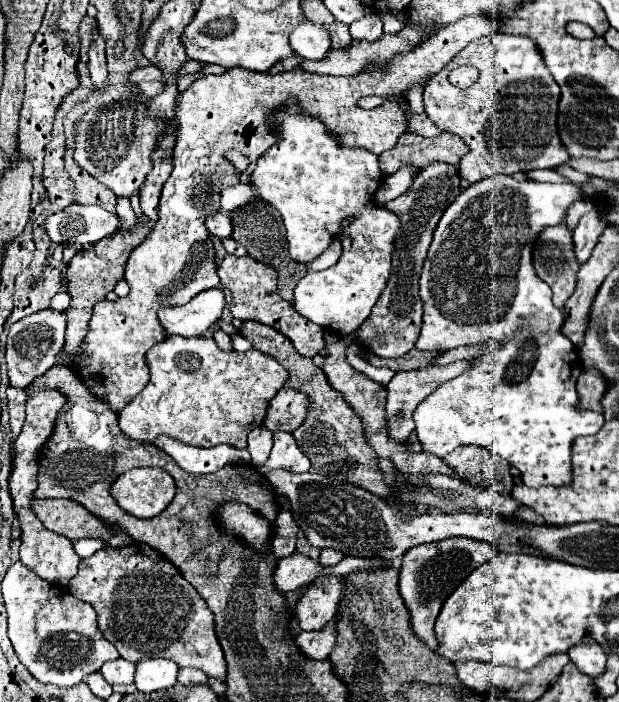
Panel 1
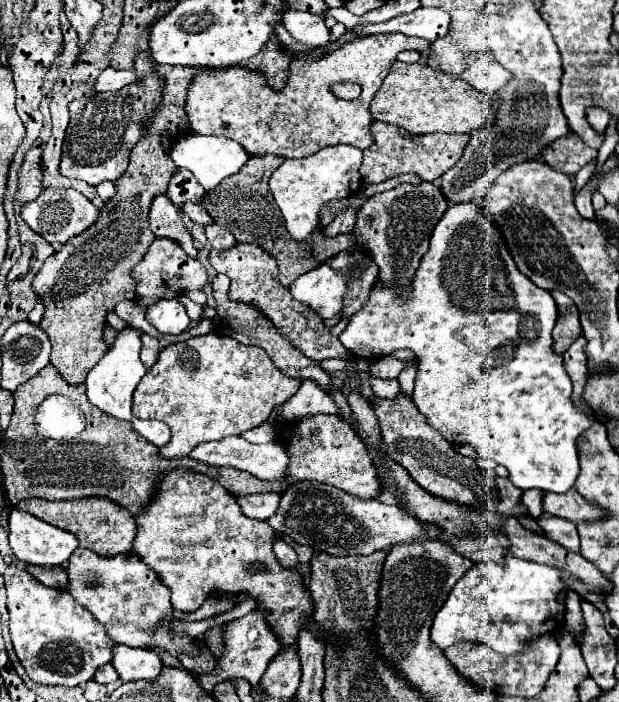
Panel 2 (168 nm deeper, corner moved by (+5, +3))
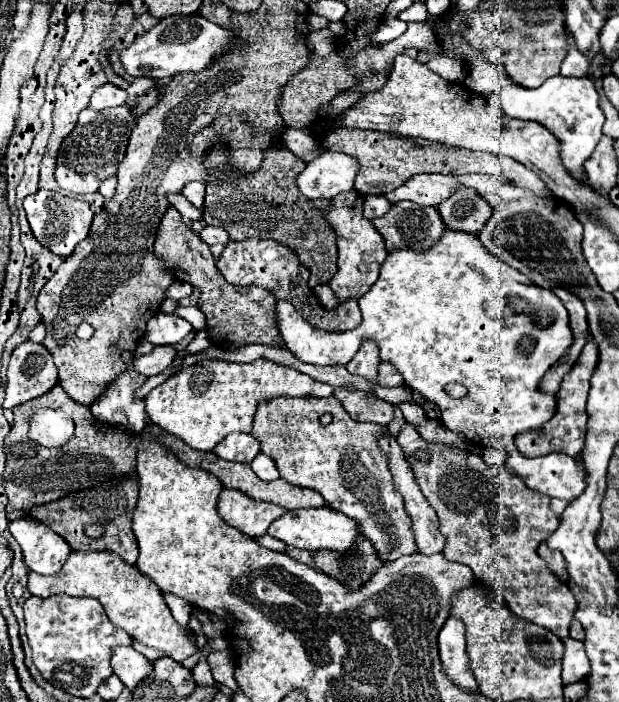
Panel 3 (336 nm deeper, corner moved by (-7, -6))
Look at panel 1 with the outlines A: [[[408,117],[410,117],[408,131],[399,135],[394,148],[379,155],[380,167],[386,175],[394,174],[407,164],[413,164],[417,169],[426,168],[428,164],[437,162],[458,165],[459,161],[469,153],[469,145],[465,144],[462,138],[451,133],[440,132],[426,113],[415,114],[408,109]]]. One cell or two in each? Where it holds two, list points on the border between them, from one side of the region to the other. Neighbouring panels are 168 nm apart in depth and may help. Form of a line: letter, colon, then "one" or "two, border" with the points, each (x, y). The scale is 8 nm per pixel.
A: two, border (408, 131), (426, 136), (440, 133)

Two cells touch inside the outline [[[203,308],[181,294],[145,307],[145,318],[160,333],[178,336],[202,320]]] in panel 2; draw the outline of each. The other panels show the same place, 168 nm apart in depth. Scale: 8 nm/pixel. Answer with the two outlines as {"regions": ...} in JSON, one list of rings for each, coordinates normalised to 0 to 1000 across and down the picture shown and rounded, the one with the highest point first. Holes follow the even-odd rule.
{"regions":[[[[286,420],[281,423],[286,426],[294,434],[297,434],[297,439],[302,442],[300,446],[304,447],[309,459],[312,462],[321,460],[326,456],[326,443],[328,443],[328,436],[315,432],[310,429],[302,420]]],[[[270,425],[234,437],[234,453],[258,474],[288,479],[312,463],[300,443],[286,426]]]]}

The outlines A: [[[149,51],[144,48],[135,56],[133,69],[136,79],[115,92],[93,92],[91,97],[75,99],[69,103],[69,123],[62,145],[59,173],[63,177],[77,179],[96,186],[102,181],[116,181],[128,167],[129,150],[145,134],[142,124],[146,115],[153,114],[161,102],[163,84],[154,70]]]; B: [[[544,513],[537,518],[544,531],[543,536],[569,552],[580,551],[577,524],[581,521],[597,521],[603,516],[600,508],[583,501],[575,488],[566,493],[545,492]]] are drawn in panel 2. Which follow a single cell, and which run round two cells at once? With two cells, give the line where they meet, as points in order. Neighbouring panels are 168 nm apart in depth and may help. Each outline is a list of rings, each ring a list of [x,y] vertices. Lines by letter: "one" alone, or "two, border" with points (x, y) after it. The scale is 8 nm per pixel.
A: one
B: two, border (544, 512), (566, 517), (576, 524)

